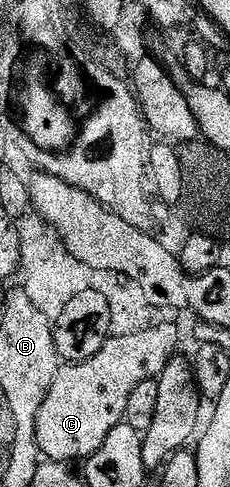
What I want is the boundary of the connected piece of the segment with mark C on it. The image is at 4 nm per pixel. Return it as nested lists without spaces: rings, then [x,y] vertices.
[[[163,322],[160,326],[137,328],[132,335],[111,336],[99,352],[91,359],[74,364],[60,365],[55,383],[47,390],[45,400],[35,417],[35,442],[39,445],[39,453],[44,459],[64,464],[75,464],[80,460],[91,458],[105,444],[105,436],[113,432],[119,423],[125,419],[125,404],[129,404],[129,396],[137,384],[148,380],[155,380],[171,358],[176,356],[175,345],[179,342],[179,330],[169,323]]]

